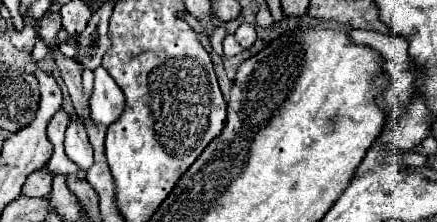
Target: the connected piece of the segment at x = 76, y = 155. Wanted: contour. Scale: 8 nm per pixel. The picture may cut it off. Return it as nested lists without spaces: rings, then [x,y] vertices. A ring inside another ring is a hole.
[[[69,116],[69,126],[67,126],[67,132],[65,132],[65,154],[75,164],[79,164],[81,170],[91,168],[91,164],[93,164],[93,148],[89,144],[85,126],[79,118]]]

